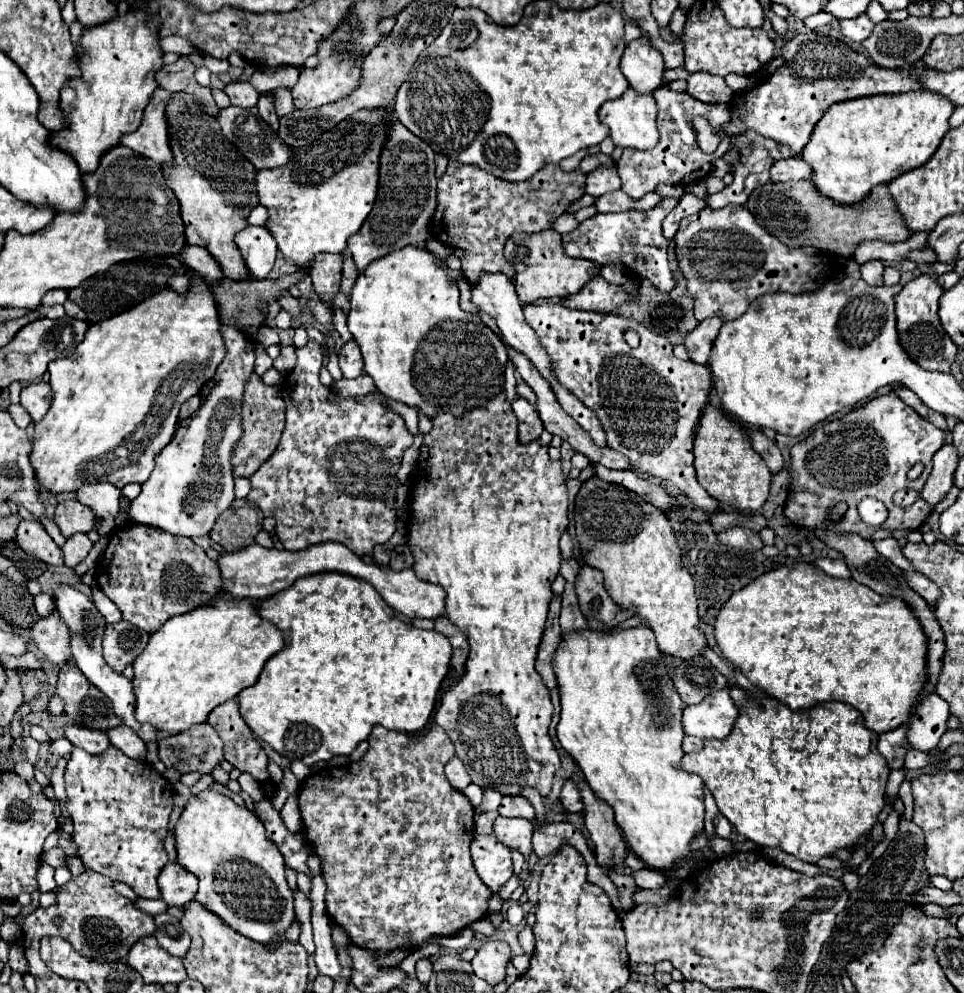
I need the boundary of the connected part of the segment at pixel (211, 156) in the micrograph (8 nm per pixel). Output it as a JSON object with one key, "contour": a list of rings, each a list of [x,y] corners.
{"contour":[[[173,93],[171,101],[165,107],[165,117],[169,125],[169,145],[173,151],[173,163],[163,165],[163,177],[167,181],[167,187],[171,187],[181,203],[181,215],[185,221],[185,235],[189,245],[199,245],[211,251],[211,255],[219,261],[223,267],[225,277],[229,279],[243,279],[247,277],[247,267],[243,267],[243,257],[239,255],[239,249],[233,243],[235,233],[247,227],[247,217],[253,207],[257,207],[259,197],[255,195],[255,167],[237,151],[231,141],[225,139],[221,125],[217,117],[207,115],[203,111],[203,105],[195,101],[193,95],[189,93]]]}

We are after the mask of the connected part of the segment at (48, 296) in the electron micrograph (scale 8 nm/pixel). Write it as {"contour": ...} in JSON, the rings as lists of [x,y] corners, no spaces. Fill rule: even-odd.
{"contour":[[[63,289],[47,291],[47,293],[43,295],[43,303],[47,303],[47,305],[57,305],[57,303],[65,303],[65,299],[67,299],[67,291],[63,291]]]}

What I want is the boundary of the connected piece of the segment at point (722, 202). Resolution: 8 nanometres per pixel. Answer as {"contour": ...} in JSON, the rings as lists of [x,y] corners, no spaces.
{"contour":[[[747,131],[749,137],[743,139],[743,147],[735,147],[737,153],[739,153],[739,163],[733,167],[733,183],[729,187],[725,187],[723,191],[715,193],[715,195],[709,195],[707,197],[707,203],[711,209],[721,209],[729,203],[737,203],[737,205],[745,205],[749,195],[753,193],[753,189],[769,183],[769,167],[775,163],[775,159],[787,159],[787,157],[795,157],[793,151],[789,147],[783,147],[755,131]]]}

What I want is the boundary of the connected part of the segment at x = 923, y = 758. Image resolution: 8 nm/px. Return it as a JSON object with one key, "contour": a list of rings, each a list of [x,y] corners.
{"contour":[[[907,751],[905,753],[905,767],[907,769],[921,769],[921,767],[925,767],[927,763],[929,763],[929,759],[931,759],[931,755],[927,755],[927,753],[919,753],[919,751]]]}

